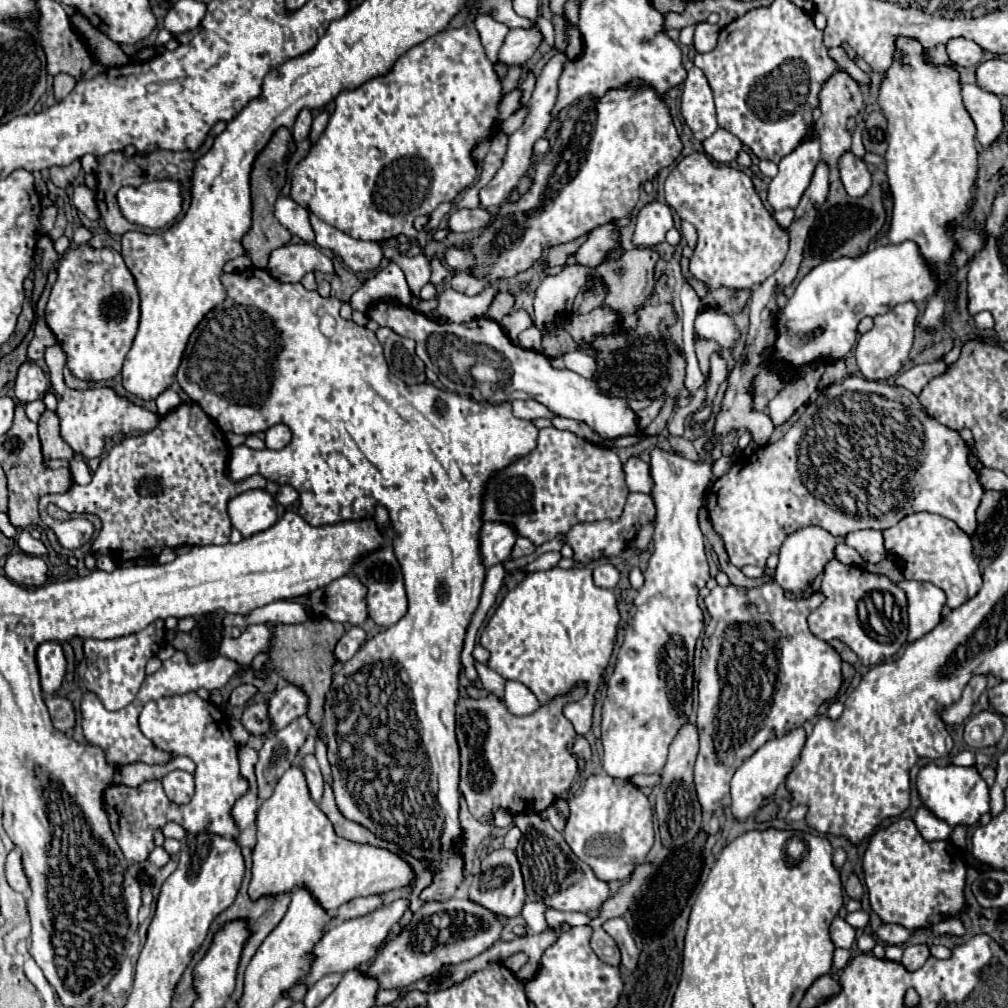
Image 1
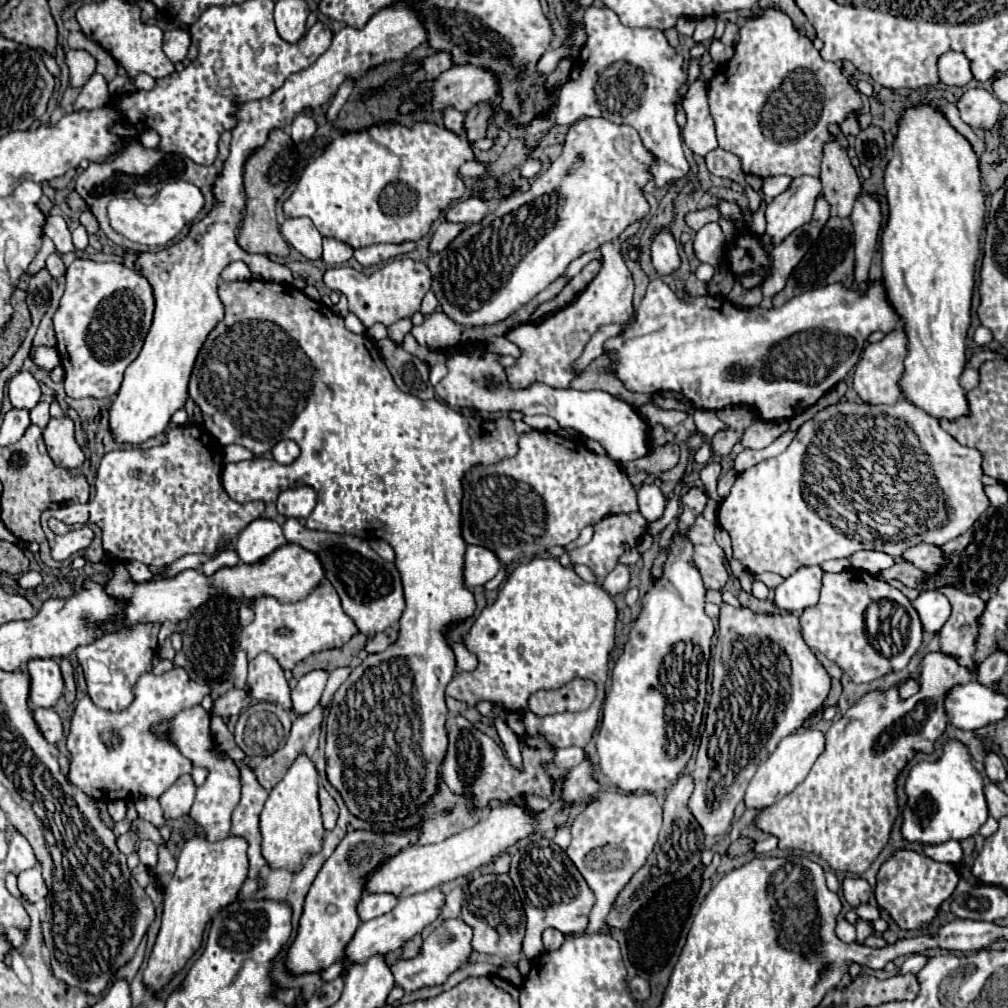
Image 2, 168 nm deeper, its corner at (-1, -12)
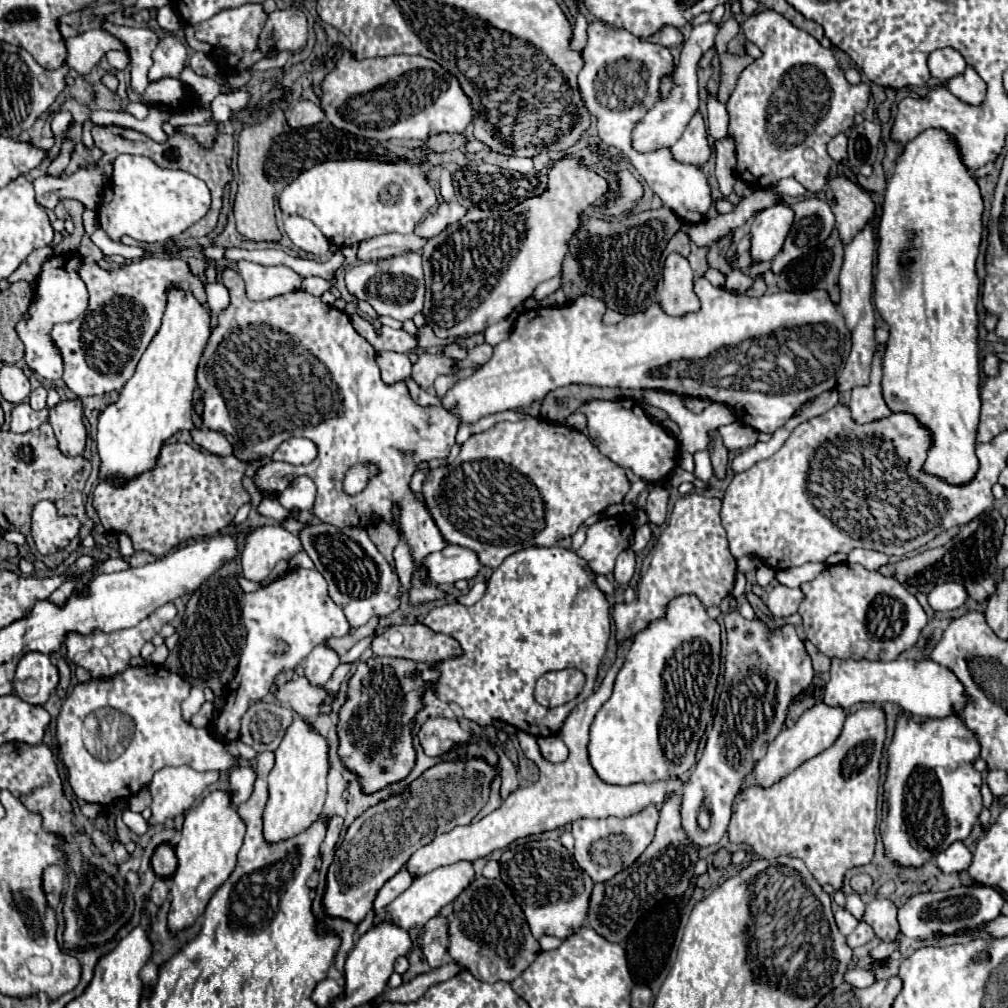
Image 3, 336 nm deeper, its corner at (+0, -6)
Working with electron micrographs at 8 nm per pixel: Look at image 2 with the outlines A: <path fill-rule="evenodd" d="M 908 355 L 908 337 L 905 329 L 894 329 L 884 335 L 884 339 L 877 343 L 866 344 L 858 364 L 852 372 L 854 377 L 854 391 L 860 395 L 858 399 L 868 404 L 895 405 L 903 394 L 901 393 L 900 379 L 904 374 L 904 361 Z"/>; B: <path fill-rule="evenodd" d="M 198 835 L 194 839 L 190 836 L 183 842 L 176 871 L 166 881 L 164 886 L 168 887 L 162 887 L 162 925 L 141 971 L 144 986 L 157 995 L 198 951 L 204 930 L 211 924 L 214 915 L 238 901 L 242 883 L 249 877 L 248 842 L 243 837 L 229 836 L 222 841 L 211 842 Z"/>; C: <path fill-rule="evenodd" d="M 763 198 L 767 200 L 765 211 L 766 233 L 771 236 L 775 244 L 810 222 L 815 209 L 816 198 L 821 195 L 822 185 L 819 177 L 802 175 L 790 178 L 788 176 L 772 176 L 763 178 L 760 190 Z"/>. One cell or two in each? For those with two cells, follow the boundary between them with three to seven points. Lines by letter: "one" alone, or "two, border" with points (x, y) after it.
A: one
B: one
C: two, border (792, 178), (784, 190), (768, 201)

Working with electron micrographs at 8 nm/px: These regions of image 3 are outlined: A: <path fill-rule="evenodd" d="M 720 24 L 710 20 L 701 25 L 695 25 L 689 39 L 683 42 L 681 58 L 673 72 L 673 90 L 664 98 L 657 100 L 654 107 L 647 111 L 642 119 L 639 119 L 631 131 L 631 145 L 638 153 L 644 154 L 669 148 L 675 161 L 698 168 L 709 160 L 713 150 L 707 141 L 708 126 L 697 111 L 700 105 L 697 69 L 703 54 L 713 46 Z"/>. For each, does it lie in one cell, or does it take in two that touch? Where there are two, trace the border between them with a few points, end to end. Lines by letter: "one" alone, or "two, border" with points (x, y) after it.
A: two, border (697, 111), (684, 127), (680, 137), (670, 148)

